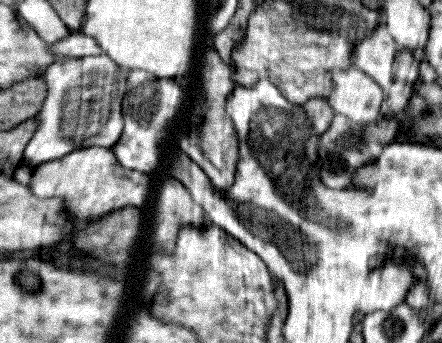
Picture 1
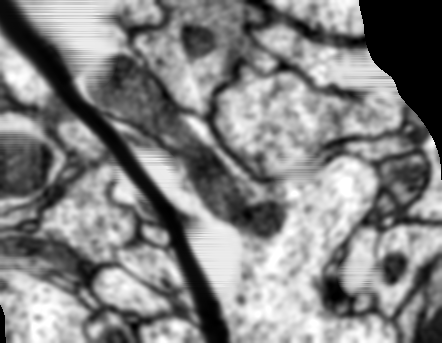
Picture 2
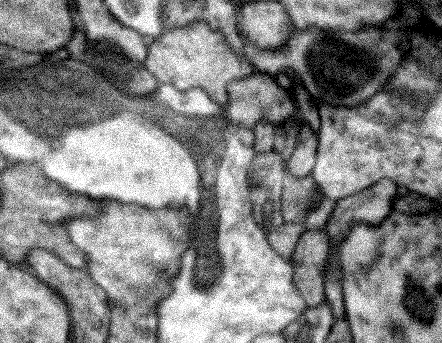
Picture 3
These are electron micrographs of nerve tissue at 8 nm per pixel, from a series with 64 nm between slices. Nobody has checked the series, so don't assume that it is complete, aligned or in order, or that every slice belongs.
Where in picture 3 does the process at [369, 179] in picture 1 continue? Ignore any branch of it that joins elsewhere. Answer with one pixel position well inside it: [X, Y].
[301, 163]

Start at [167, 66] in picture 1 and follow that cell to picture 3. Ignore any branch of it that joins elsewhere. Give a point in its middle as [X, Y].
[5, 2]

